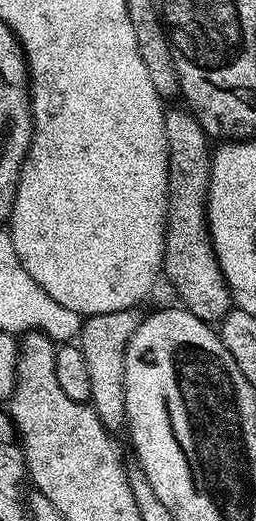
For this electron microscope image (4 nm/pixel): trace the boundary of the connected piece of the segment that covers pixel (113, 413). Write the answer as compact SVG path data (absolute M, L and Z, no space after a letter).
M130 307L117 313L92 315L79 328L77 346L85 353L89 368L89 381L93 384L90 406L95 408L97 417L105 430L118 433L126 428L125 413L125 349L129 337L137 329L141 315L136 308Z

